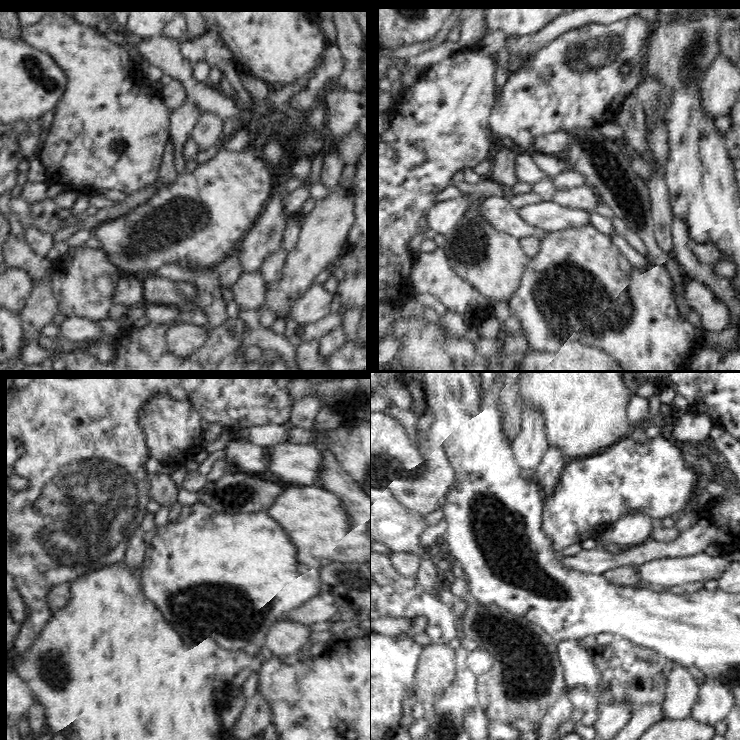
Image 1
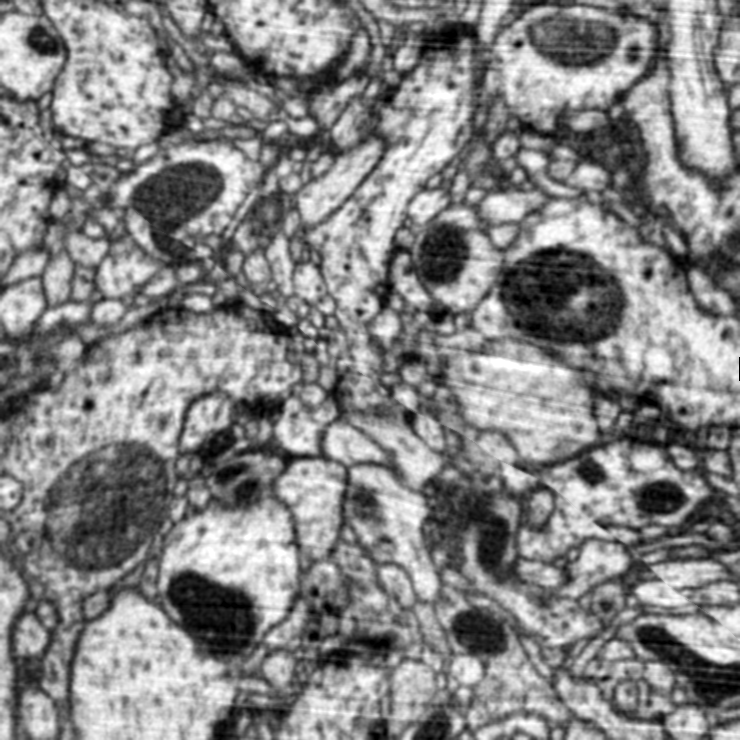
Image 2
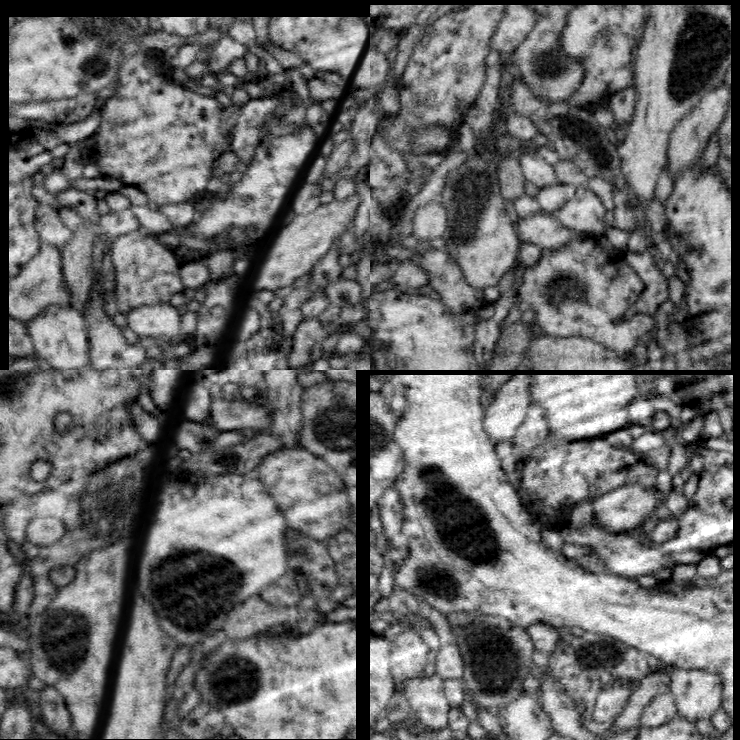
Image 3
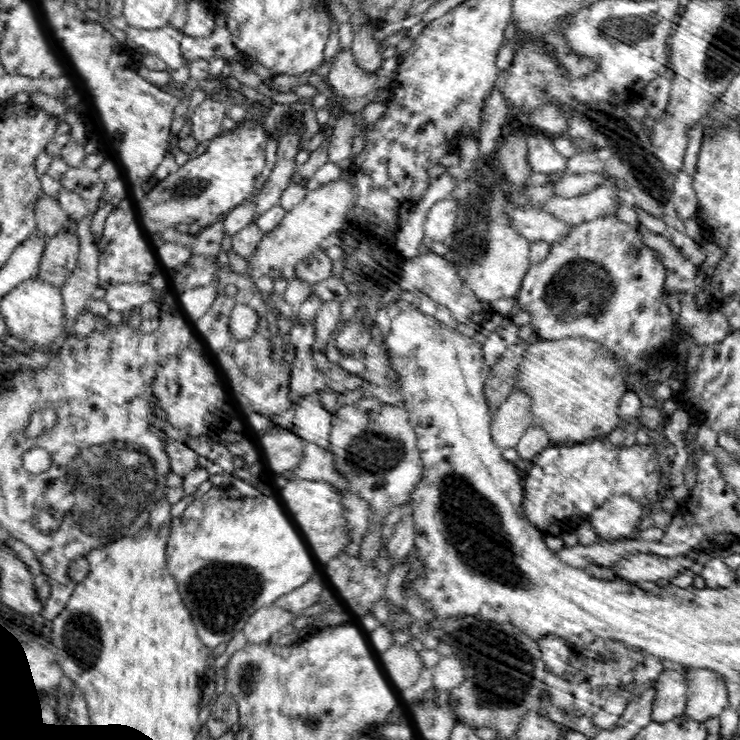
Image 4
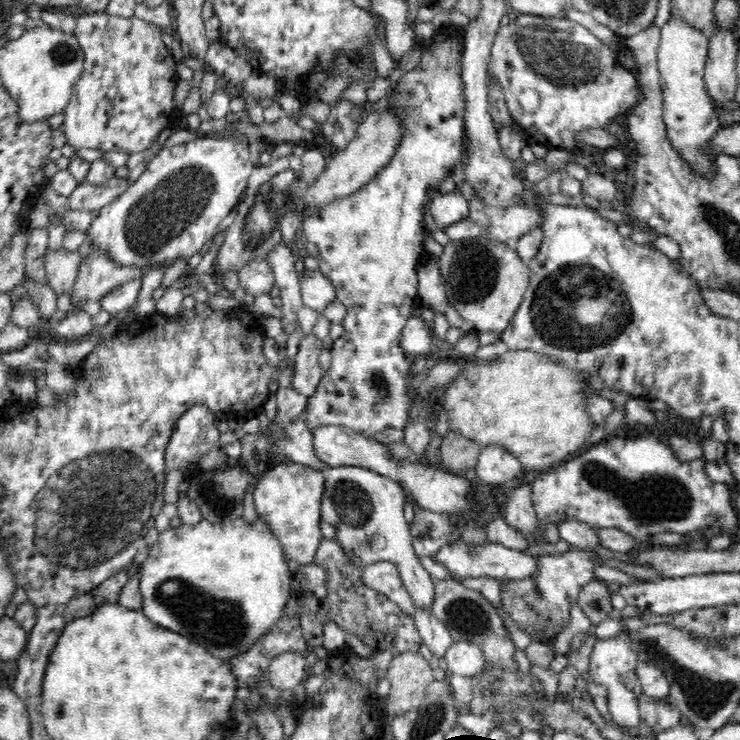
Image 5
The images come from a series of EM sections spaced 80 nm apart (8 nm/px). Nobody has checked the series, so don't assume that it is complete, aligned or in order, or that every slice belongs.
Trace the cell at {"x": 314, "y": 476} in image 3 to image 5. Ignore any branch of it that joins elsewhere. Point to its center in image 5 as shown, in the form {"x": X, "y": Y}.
{"x": 291, "y": 499}

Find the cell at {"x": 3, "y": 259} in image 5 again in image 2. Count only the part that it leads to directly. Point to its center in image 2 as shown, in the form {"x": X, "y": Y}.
{"x": 29, "y": 264}

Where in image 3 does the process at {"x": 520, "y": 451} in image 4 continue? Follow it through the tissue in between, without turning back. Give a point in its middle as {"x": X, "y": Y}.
{"x": 534, "y": 431}

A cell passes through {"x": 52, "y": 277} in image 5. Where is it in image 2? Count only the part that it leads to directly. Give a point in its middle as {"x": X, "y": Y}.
{"x": 87, "y": 253}

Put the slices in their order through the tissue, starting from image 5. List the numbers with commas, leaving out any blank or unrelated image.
5, 2, 1, 4, 3

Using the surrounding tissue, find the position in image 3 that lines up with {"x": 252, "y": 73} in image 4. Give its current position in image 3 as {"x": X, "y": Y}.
{"x": 291, "y": 78}

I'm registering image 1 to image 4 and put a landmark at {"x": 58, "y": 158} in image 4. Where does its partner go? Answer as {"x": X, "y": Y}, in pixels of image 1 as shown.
{"x": 17, "y": 189}

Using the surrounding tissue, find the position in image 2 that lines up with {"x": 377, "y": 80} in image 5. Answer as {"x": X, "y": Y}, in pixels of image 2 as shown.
{"x": 384, "y": 92}

